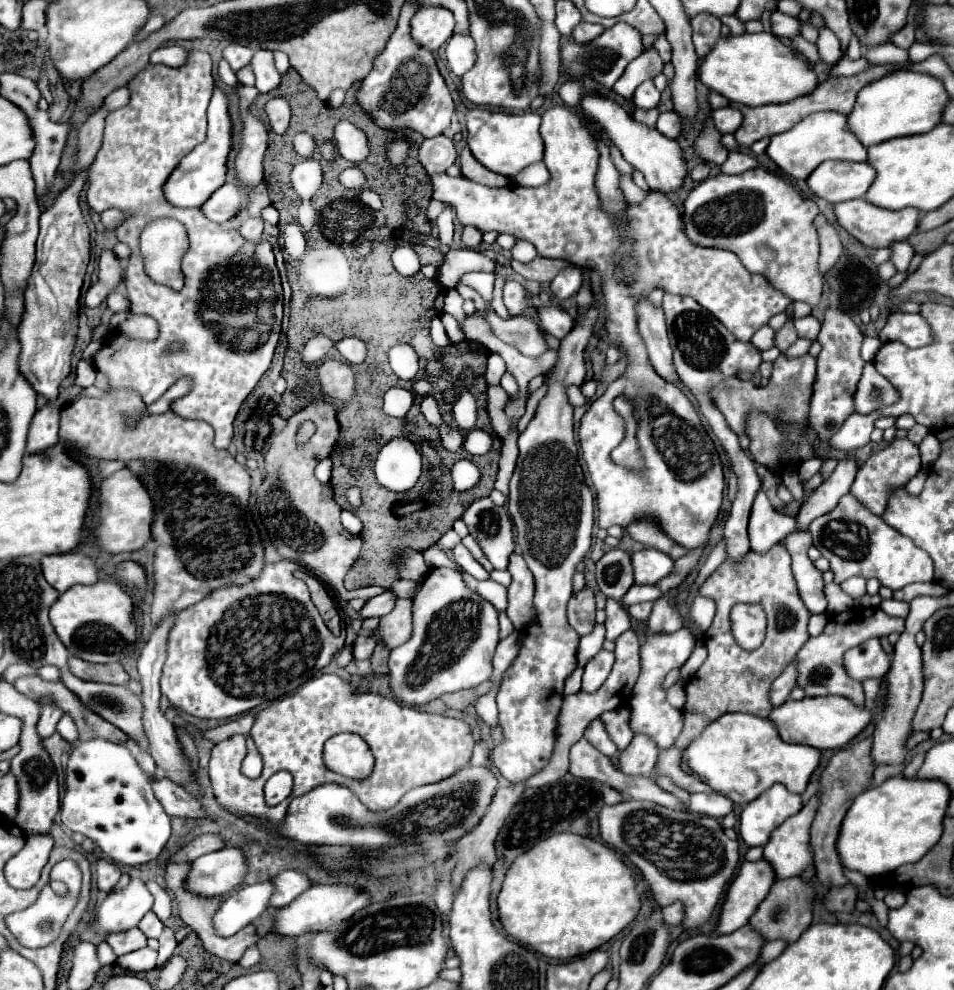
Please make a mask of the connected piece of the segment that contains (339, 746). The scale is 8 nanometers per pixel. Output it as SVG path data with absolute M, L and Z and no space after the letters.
M339 733L325 743L325 765L351 779L363 779L371 773L373 755L369 745L355 733Z

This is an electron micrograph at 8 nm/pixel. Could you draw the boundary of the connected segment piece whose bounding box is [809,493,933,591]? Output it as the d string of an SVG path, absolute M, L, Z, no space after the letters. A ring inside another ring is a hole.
M849 493L843 495L843 499L831 513L817 517L809 525L809 531L813 535L813 547L817 547L821 555L831 563L835 583L841 583L853 575L865 579L877 577L881 585L897 591L909 583L933 581L931 557L915 547L911 539L905 539L903 535L893 531L893 527L883 523L881 517L873 515Z

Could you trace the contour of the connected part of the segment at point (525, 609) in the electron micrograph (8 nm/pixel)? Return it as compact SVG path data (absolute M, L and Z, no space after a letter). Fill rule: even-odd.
M517 553L511 555L509 573L513 577L513 583L507 589L507 599L509 599L507 617L513 621L515 629L523 629L537 617L535 605L533 605L535 583L533 583L533 575L531 575L525 559Z

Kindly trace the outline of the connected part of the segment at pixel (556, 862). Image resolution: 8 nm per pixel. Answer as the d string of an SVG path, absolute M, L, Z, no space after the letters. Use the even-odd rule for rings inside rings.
M559 833L539 841L513 861L505 875L497 905L499 919L511 937L519 943L531 945L541 955L565 961L595 951L621 933L637 917L641 897L637 893L637 871L625 863L619 851L589 837Z

